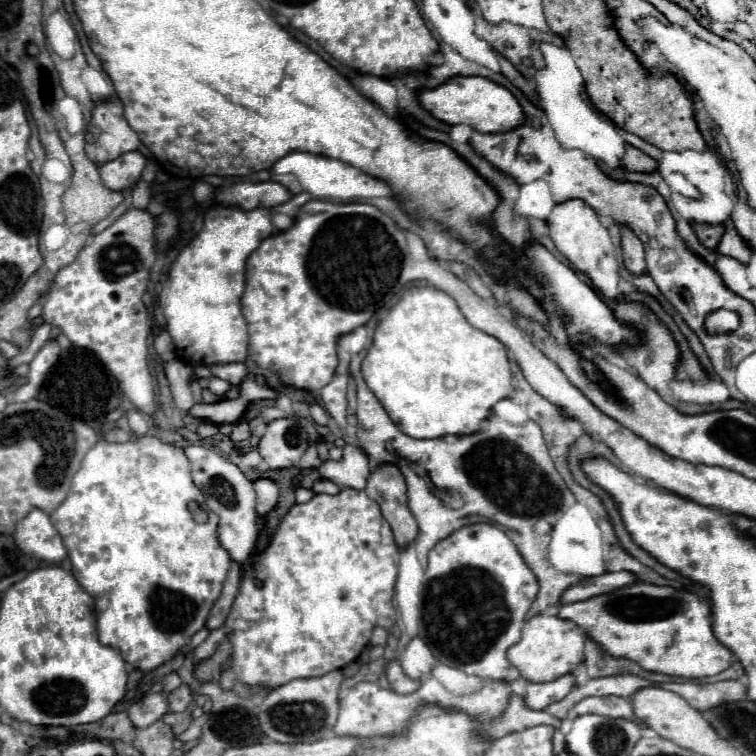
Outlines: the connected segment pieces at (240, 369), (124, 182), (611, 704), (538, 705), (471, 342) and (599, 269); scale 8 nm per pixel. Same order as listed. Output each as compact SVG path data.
M224 363L224 365L212 365L210 367L214 377L220 377L233 386L238 386L238 383L248 375L248 369L244 363Z
M132 151L132 153L122 155L120 159L104 163L100 167L100 179L108 189L124 191L140 179L144 165L146 165L144 155L138 151Z
M606 695L606 697L588 697L574 705L574 709L568 713L570 719L586 715L586 713L596 713L596 715L608 715L608 717L622 717L638 723L640 727L646 727L632 711L632 701L628 697L616 697L616 695Z
M564 675L548 683L528 683L524 693L524 703L528 705L528 709L536 709L536 711L546 709L550 703L562 699L572 689L572 685L574 685L572 675Z
M410 287L404 291L402 299L374 331L372 347L362 361L362 377L384 409L388 409L392 421L414 439L476 433L490 409L514 389L506 347L496 337L472 327L460 313L456 301L436 287Z
M570 199L564 203L558 203L548 219L548 227L550 227L550 237L556 245L556 249L578 269L582 271L586 277L590 277L590 281L594 283L594 287L608 299L618 299L618 261L616 261L616 251L614 245L610 241L610 235L606 231L606 227L600 223L598 213L588 207L584 201L580 199Z

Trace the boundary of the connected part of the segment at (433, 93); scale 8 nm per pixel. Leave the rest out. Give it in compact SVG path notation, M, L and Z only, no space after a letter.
M452 77L438 87L420 89L416 97L434 119L448 125L464 123L480 133L502 133L524 123L524 113L516 97L502 85L496 85L484 77Z

